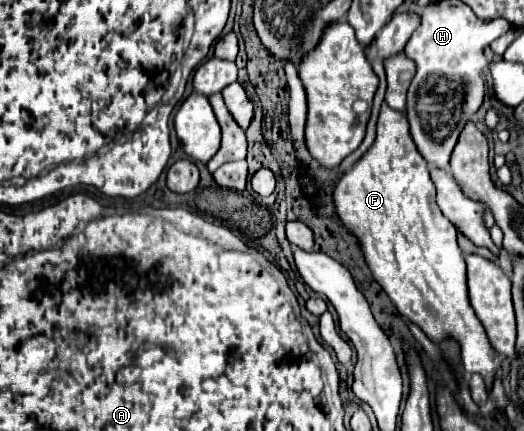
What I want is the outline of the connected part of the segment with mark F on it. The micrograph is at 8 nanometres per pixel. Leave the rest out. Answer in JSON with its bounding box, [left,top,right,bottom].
[333,103,497,387]

